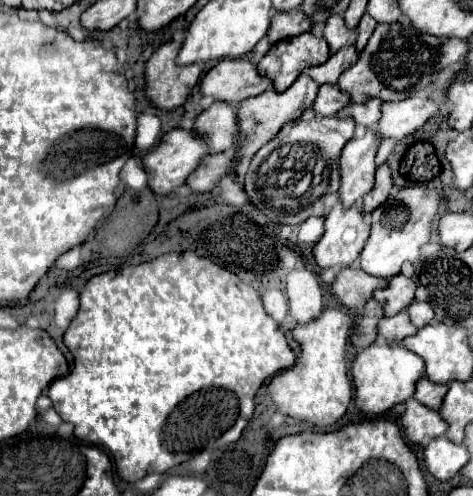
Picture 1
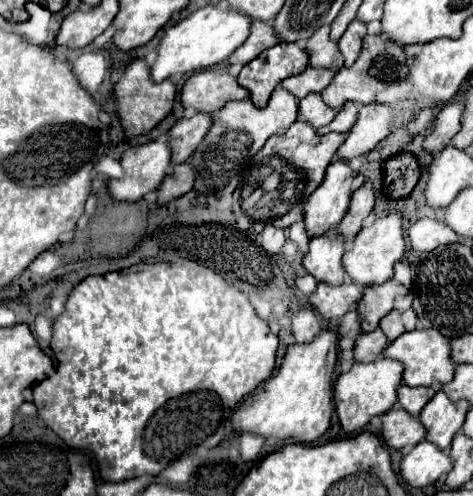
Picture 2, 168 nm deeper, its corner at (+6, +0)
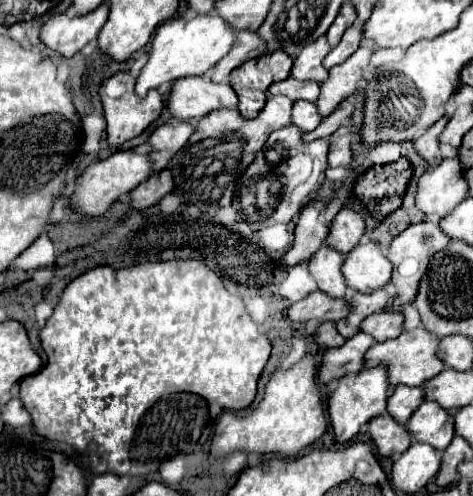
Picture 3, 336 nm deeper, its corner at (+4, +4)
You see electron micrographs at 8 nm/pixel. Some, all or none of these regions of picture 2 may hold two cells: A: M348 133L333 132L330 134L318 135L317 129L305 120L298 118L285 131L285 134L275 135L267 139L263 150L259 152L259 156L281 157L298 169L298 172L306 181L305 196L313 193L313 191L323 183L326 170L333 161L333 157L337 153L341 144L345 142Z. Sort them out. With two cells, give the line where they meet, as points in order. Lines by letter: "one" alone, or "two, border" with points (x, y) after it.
A: one

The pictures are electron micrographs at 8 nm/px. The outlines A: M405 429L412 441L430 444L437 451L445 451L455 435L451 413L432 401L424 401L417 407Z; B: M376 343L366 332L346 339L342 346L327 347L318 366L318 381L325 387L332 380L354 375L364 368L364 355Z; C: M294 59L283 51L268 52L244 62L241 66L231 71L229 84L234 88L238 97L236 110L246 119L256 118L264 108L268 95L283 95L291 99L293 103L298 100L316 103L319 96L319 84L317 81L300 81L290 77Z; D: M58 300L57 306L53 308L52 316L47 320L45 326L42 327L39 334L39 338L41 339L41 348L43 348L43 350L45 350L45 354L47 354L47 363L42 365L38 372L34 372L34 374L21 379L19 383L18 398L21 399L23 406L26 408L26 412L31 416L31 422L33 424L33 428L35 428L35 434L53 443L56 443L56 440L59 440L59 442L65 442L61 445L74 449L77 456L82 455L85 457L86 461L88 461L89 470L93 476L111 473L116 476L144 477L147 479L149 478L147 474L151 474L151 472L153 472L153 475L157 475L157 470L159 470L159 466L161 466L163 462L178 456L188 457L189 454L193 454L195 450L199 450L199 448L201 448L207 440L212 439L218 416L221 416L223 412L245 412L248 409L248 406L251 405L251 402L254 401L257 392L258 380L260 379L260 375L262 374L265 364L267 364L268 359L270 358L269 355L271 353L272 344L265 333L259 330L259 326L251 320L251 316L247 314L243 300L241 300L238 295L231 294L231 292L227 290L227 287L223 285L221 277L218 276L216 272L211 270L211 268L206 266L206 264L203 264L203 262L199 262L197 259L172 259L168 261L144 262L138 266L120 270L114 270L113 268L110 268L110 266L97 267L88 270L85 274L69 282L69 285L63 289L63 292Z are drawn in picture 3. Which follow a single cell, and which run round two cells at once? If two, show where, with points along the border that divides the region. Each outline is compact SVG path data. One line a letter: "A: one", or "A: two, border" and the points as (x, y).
A: one
B: one
C: two, border (290, 77), (275, 81), (268, 88), (268, 94)
D: one

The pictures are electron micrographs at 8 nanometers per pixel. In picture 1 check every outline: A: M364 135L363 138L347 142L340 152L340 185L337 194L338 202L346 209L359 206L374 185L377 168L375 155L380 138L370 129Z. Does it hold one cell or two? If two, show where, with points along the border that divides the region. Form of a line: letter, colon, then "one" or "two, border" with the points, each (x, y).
A: one

